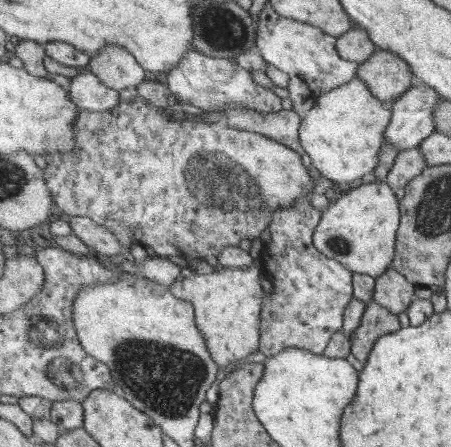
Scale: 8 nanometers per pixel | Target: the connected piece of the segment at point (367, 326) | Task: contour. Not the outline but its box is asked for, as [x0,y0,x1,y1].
[350,301,401,363]

